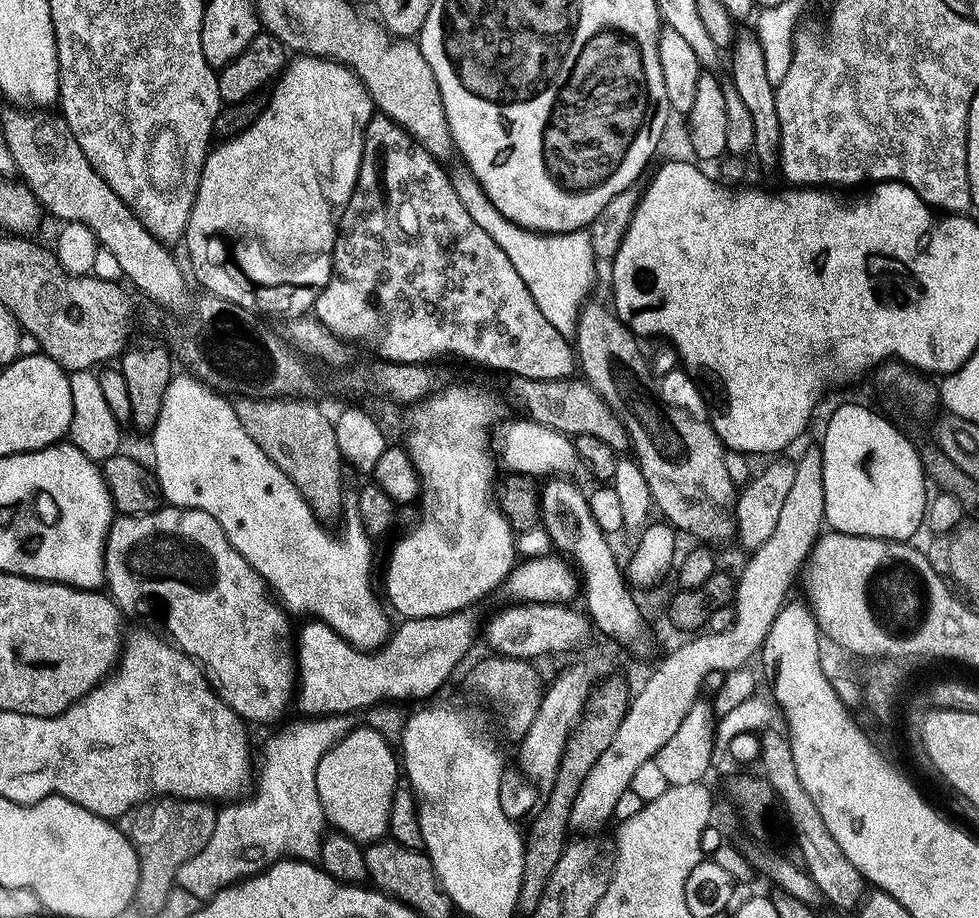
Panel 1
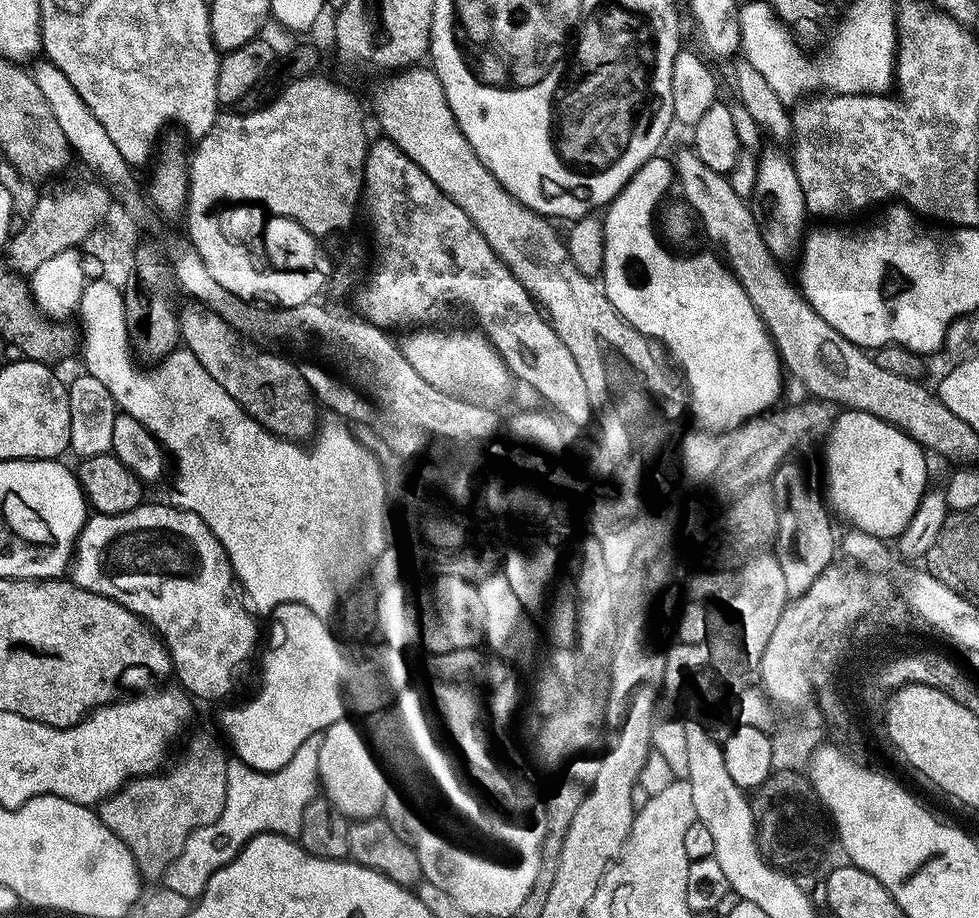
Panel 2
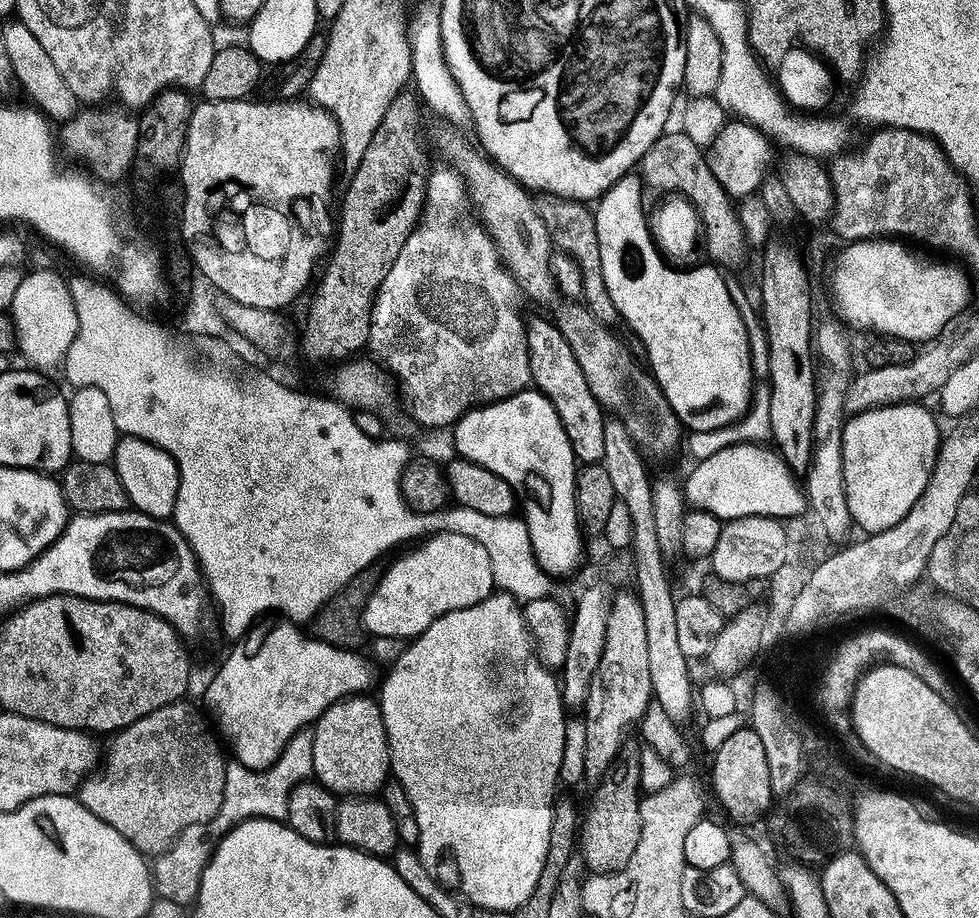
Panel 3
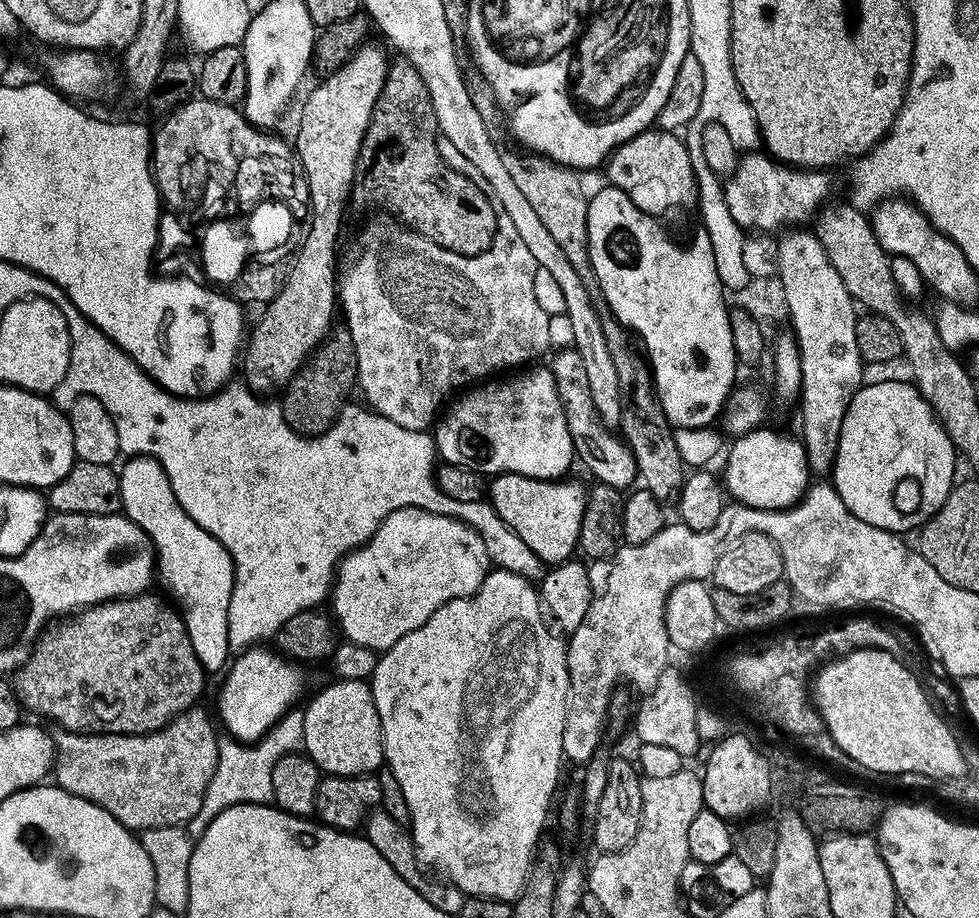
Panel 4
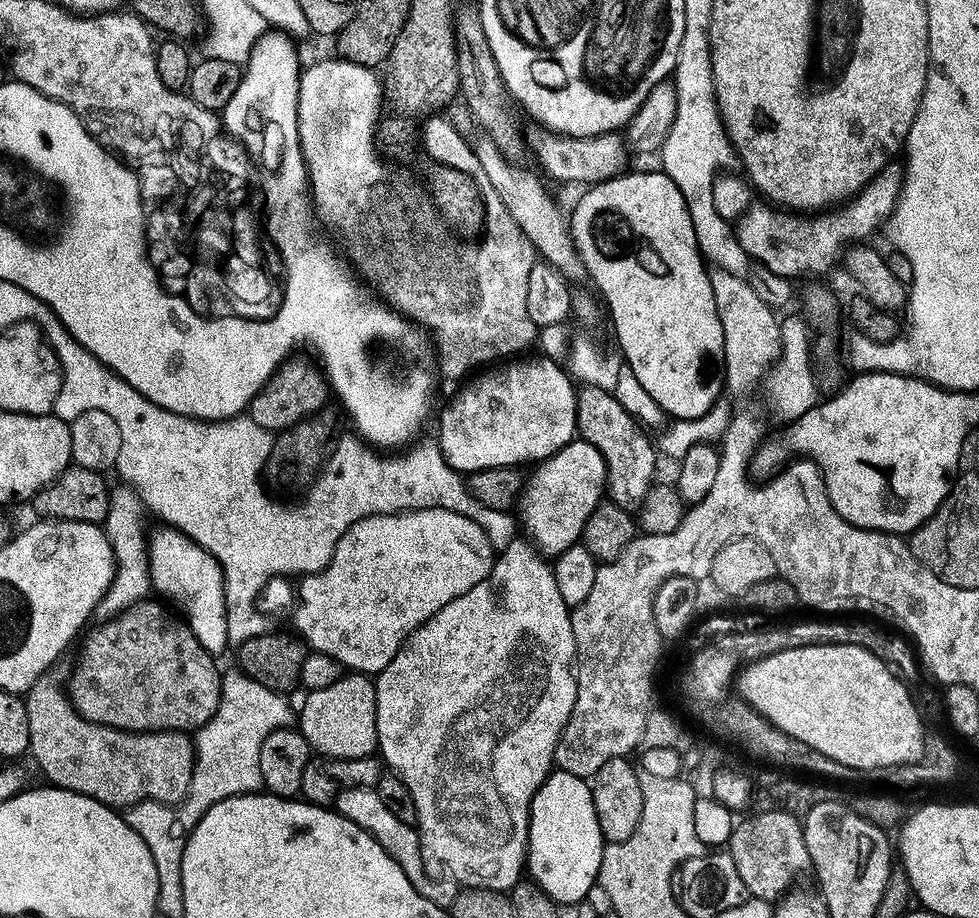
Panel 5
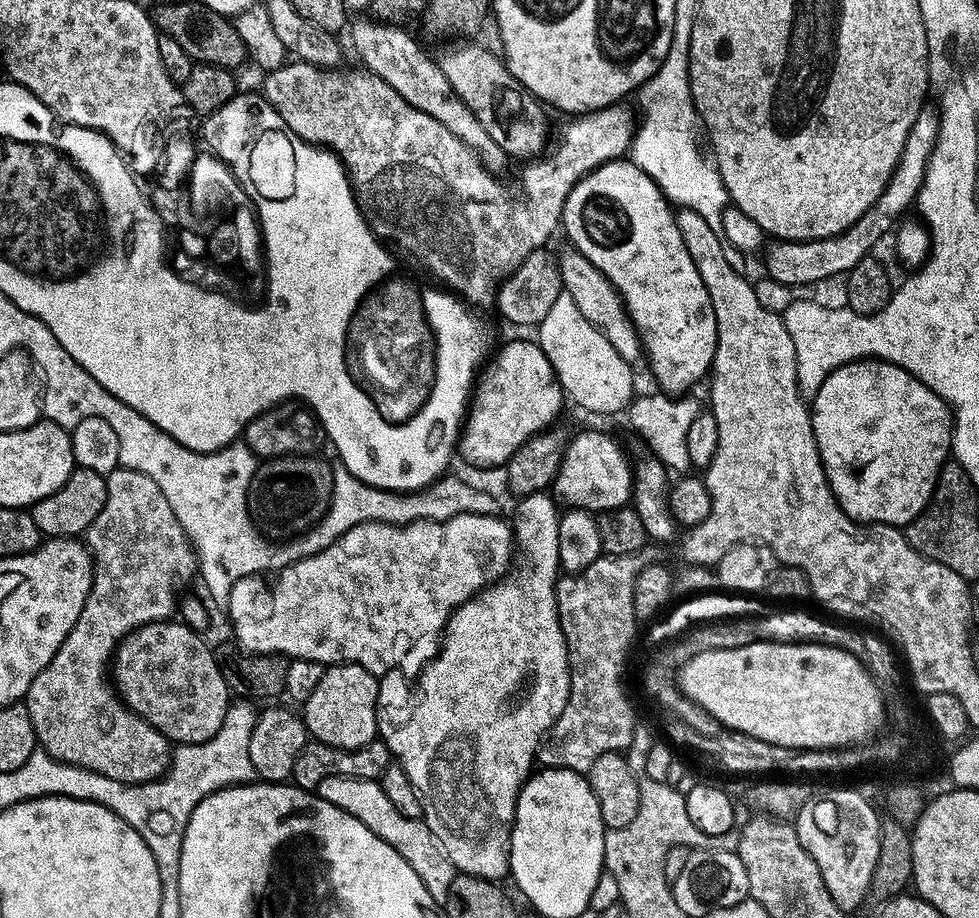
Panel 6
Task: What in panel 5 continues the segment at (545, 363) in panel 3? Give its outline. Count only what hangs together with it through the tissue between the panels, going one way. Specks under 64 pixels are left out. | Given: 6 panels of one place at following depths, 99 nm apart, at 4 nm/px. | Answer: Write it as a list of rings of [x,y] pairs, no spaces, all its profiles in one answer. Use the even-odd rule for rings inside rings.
[[[584,386],[579,389],[576,401],[576,431],[579,439],[590,442],[590,446],[594,446],[606,462],[606,492],[610,500],[625,509],[639,509],[657,479],[658,457],[657,445],[648,441],[648,432],[639,420],[622,408],[611,391]]]

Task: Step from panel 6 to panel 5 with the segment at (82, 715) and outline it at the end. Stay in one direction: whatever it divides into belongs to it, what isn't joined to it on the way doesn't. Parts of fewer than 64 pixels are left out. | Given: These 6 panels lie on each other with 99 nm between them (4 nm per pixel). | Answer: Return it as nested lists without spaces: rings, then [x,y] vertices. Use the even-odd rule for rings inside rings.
[[[131,485],[118,486],[112,491],[110,510],[104,523],[104,529],[116,555],[116,573],[94,613],[95,619],[100,622],[111,620],[118,613],[125,612],[130,606],[137,604],[139,600],[145,599],[152,588],[151,574],[148,572],[149,539],[148,529],[146,530],[146,504],[143,497]],[[53,666],[29,686],[23,697],[26,722],[30,722],[28,752],[44,771],[49,785],[65,788],[83,796],[92,796],[109,808],[127,810],[143,800],[178,804],[188,797],[192,771],[196,765],[196,746],[191,735],[183,732],[123,732],[110,726],[92,724],[78,714],[65,688],[66,672]]]

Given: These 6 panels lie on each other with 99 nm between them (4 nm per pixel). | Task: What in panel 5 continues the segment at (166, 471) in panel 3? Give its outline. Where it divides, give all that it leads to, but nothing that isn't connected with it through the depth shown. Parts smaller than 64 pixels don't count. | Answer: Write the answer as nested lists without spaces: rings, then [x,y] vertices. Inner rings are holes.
[[[165,526],[149,537],[148,572],[153,591],[163,599],[170,599],[183,616],[188,628],[202,648],[219,656],[229,647],[226,634],[226,606],[224,572],[217,559],[200,544],[174,526]]]

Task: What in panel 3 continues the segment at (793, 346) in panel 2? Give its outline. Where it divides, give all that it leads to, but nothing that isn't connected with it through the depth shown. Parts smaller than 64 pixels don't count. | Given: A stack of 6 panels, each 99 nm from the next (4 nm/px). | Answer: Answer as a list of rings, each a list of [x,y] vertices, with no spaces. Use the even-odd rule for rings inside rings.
[[[665,131],[663,136],[659,136],[653,142],[650,150],[646,150],[644,159],[638,165],[643,183],[647,187],[649,184],[654,191],[660,192],[659,194],[685,196],[696,207],[696,212],[700,215],[702,232],[706,237],[706,252],[709,257],[713,256],[713,261],[742,259],[746,243],[733,197],[728,196],[726,190],[722,190],[718,178],[714,178],[705,149],[690,142],[684,131],[672,131]]]

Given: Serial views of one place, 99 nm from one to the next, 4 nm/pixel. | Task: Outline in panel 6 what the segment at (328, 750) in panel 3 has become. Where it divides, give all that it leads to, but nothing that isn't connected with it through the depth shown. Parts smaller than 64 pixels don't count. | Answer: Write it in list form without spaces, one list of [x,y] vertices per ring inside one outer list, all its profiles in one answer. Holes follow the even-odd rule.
[[[357,664],[325,667],[318,686],[302,704],[304,725],[313,741],[335,748],[361,748],[377,739],[376,703],[379,679]]]

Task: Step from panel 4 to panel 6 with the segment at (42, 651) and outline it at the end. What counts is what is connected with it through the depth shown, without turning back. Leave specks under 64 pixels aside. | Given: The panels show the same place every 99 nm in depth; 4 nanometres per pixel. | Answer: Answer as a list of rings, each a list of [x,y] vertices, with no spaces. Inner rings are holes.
[[[169,618],[167,620],[155,620],[153,624],[144,624],[140,628],[136,628],[124,640],[120,641],[116,646],[116,655],[112,657],[110,665],[110,680],[114,685],[121,701],[129,708],[134,714],[138,714],[146,722],[150,722],[150,726],[154,726],[162,733],[164,737],[169,740],[173,745],[178,744],[201,744],[210,738],[214,738],[214,734],[218,734],[218,729],[221,728],[222,722],[226,722],[226,710],[230,703],[228,697],[228,688],[230,689],[230,680],[224,672],[220,669],[220,664],[216,661],[214,653],[208,649],[208,644],[203,640],[204,637],[199,631],[189,628],[185,623],[176,618]]]

